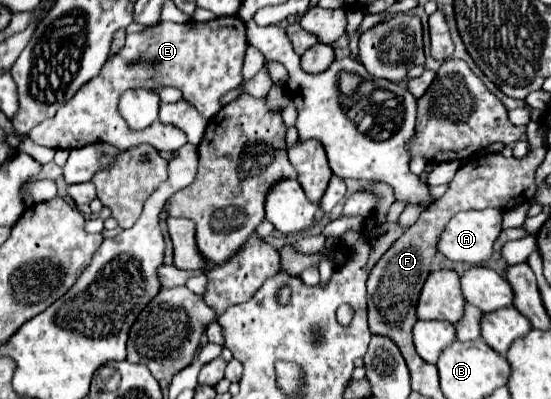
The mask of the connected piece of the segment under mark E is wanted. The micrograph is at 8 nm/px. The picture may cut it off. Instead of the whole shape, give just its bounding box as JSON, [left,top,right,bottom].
[30,17,246,151]

